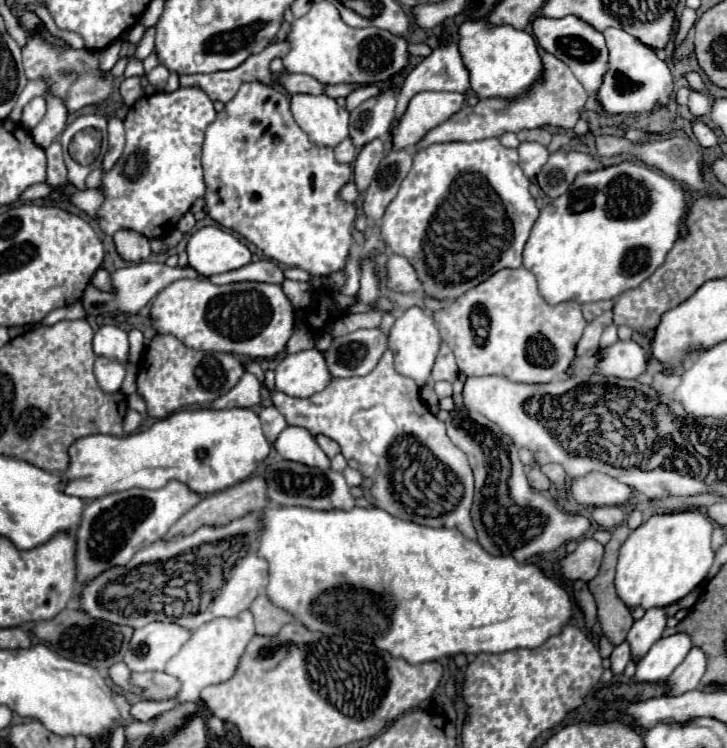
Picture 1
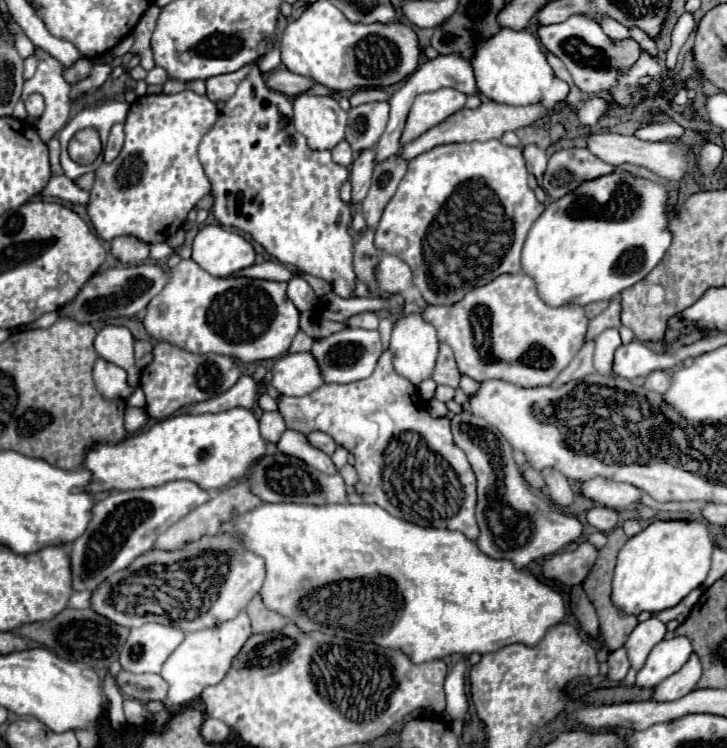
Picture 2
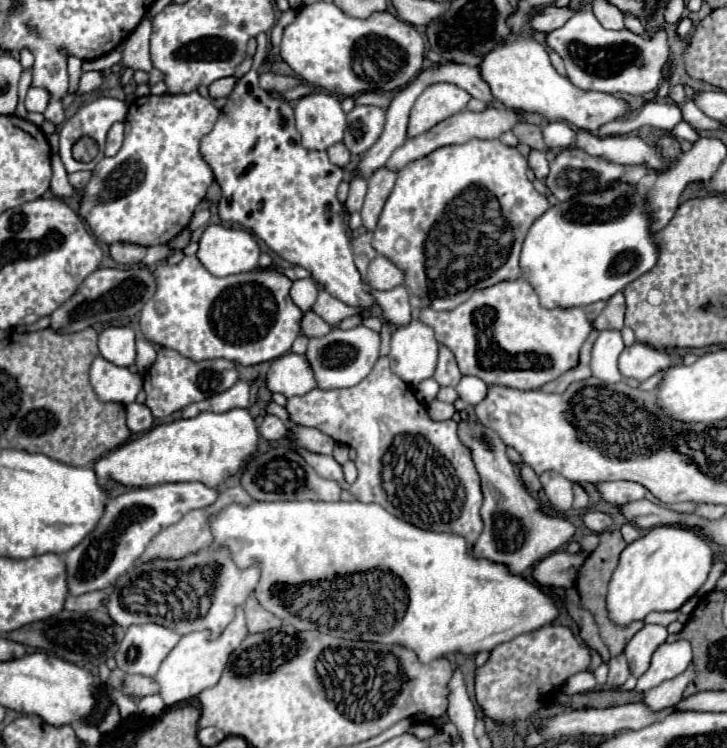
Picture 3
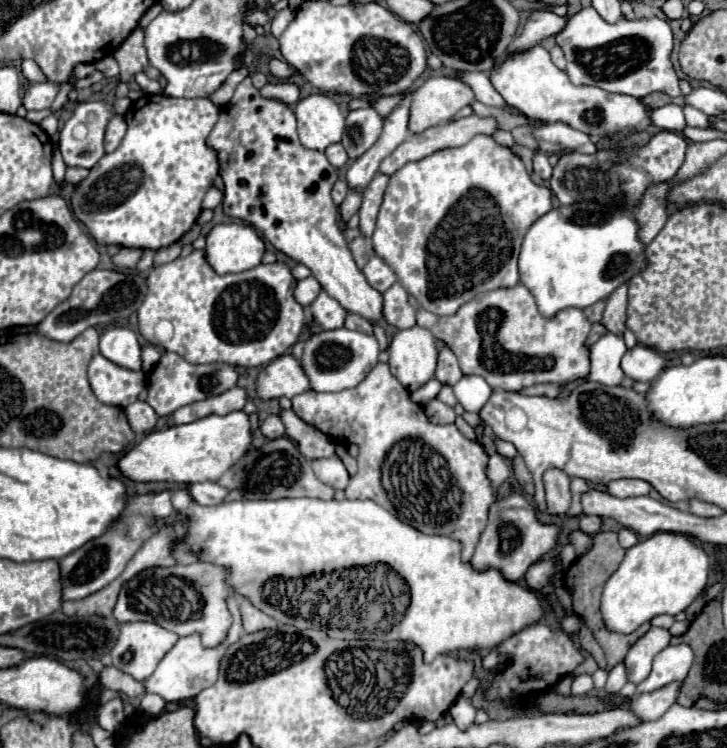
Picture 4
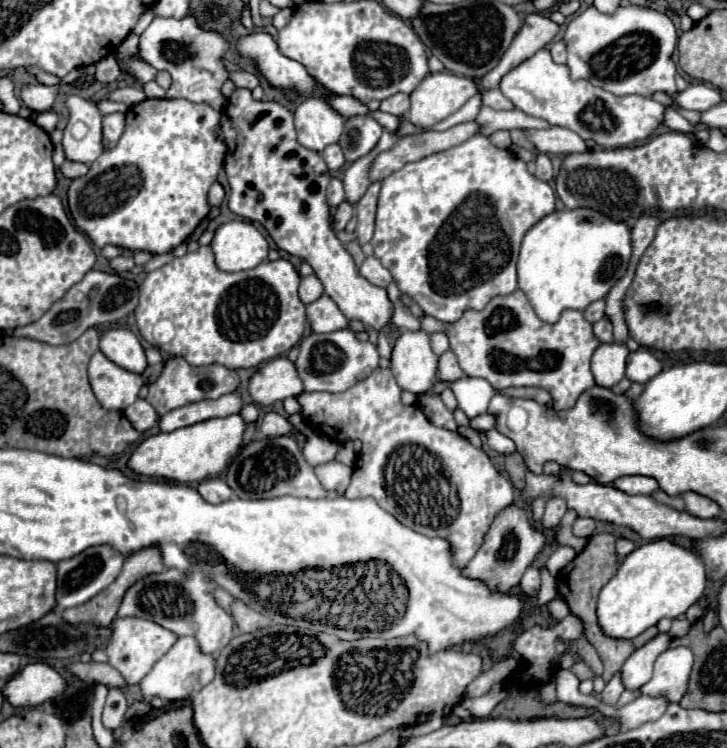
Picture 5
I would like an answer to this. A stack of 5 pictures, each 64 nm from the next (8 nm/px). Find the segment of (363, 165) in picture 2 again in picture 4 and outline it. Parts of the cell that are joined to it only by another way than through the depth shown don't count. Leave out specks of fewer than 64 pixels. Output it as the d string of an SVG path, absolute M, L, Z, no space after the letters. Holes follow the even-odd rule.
M348 192L346 200L340 204L340 214L342 214L342 220L348 222L350 216L354 216L354 212L358 212L360 208L360 192Z

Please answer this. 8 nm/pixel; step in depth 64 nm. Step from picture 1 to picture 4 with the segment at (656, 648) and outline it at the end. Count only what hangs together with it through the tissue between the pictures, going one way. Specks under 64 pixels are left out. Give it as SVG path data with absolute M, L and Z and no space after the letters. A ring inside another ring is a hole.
M670 644L668 648L656 654L650 676L638 684L636 692L638 694L652 692L674 680L682 682L690 670L690 664L692 664L692 648L688 644L678 644L678 646Z

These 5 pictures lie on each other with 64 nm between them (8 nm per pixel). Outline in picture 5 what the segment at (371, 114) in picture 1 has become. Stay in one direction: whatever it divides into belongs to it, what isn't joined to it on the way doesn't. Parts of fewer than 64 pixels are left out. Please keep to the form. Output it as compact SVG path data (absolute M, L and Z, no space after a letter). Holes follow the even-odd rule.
M352 116L352 120L346 120L342 138L338 142L346 156L346 162L354 162L368 154L382 136L382 130L384 128L380 128L372 116Z

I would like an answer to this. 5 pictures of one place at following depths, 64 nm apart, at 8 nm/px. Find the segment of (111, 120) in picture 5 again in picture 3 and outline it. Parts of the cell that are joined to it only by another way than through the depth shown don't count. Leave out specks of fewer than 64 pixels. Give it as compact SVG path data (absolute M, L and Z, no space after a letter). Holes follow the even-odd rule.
M116 122L110 132L108 132L108 140L106 140L106 156L114 156L124 142L124 124Z

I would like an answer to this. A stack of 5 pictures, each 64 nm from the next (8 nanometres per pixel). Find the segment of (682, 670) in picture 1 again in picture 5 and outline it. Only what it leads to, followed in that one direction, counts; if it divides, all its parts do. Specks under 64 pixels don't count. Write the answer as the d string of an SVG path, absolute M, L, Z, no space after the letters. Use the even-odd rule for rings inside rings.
M638 696L634 702L626 704L624 708L618 710L618 718L620 718L620 730L630 730L630 728L638 728L644 722L652 722L658 720L666 708L668 708L668 700L664 700L664 696Z

